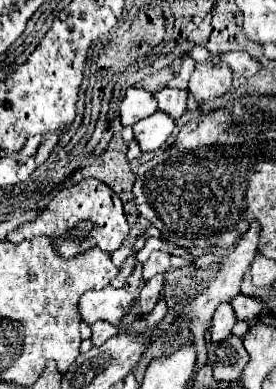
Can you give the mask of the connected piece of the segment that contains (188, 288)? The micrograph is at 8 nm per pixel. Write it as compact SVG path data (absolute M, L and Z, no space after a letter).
M256 221L250 223L250 231L240 237L240 241L234 247L234 253L228 257L218 257L218 255L202 255L196 257L194 265L168 271L164 273L164 289L162 295L168 303L168 309L176 309L180 315L192 317L192 341L196 343L198 349L198 361L196 361L196 371L206 363L206 339L204 331L210 327L212 315L220 303L232 301L240 293L240 283L244 277L244 271L250 267L254 255L258 253L258 237L260 237L260 225Z

